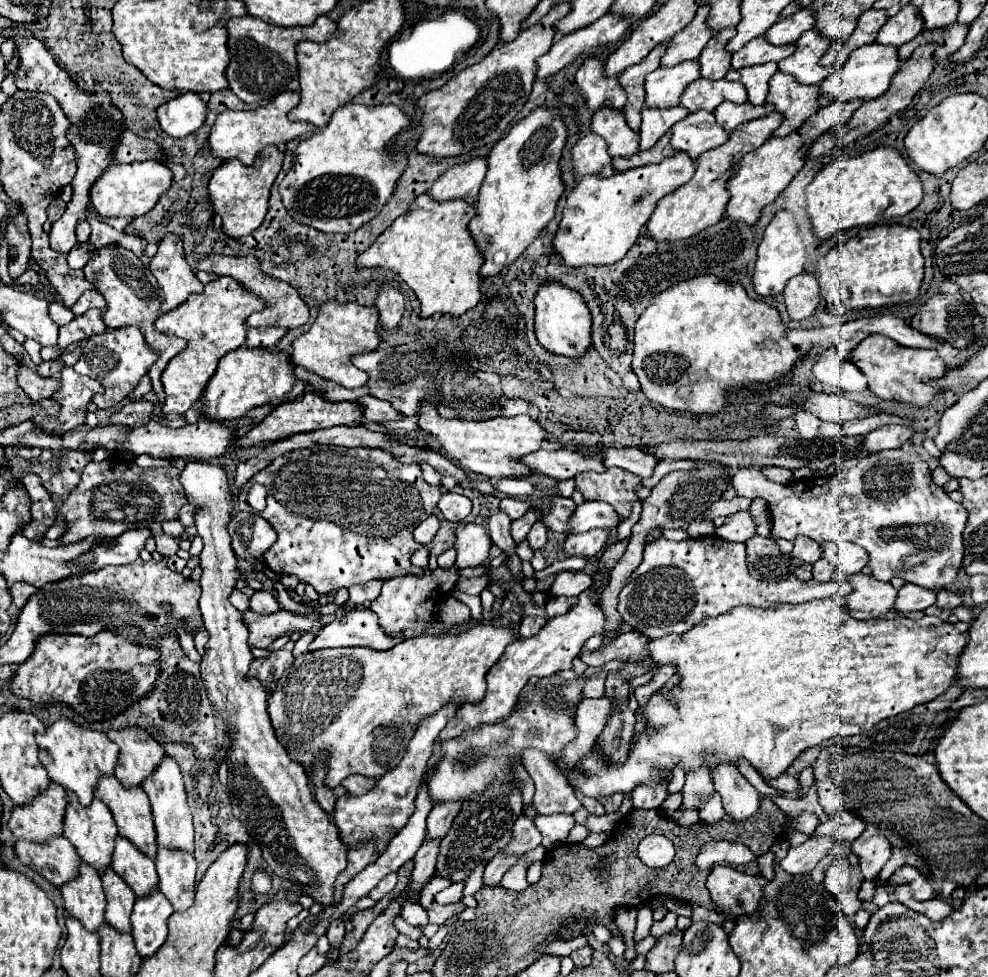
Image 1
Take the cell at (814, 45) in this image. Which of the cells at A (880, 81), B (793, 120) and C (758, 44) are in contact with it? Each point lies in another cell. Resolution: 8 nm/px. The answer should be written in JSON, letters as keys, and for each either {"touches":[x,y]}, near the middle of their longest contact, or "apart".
{"A":{"touches":[828,75]},"B":{"touches":[797,79]},"C":{"touches":[790,55]}}

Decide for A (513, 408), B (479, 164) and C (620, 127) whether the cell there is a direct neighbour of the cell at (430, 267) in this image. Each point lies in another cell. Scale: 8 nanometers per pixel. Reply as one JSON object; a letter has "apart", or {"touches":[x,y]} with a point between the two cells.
{"A":"apart","B":{"touches":[451,199]},"C":"apart"}

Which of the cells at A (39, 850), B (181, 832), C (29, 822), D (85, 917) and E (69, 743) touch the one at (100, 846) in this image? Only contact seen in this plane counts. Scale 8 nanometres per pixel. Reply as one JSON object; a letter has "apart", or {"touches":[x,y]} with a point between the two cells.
{"A":{"touches":[72,847]},"B":"apart","C":{"touches":[65,812]},"D":{"touches":[91,867]},"E":{"touches":[79,802]}}

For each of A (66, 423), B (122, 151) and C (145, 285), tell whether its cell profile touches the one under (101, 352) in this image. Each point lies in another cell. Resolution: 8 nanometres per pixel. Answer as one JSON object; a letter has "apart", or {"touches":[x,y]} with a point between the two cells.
{"A":{"touches":[93,379]},"B":"apart","C":{"touches":[145,341]}}

